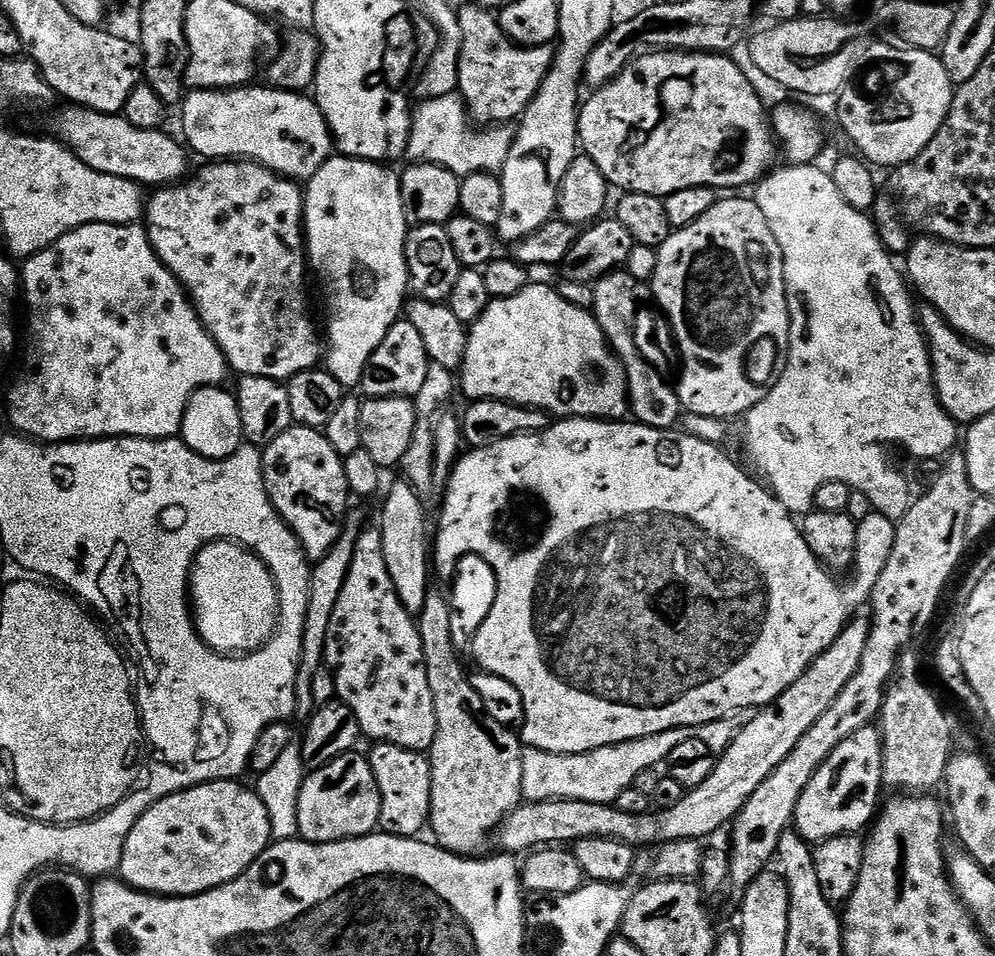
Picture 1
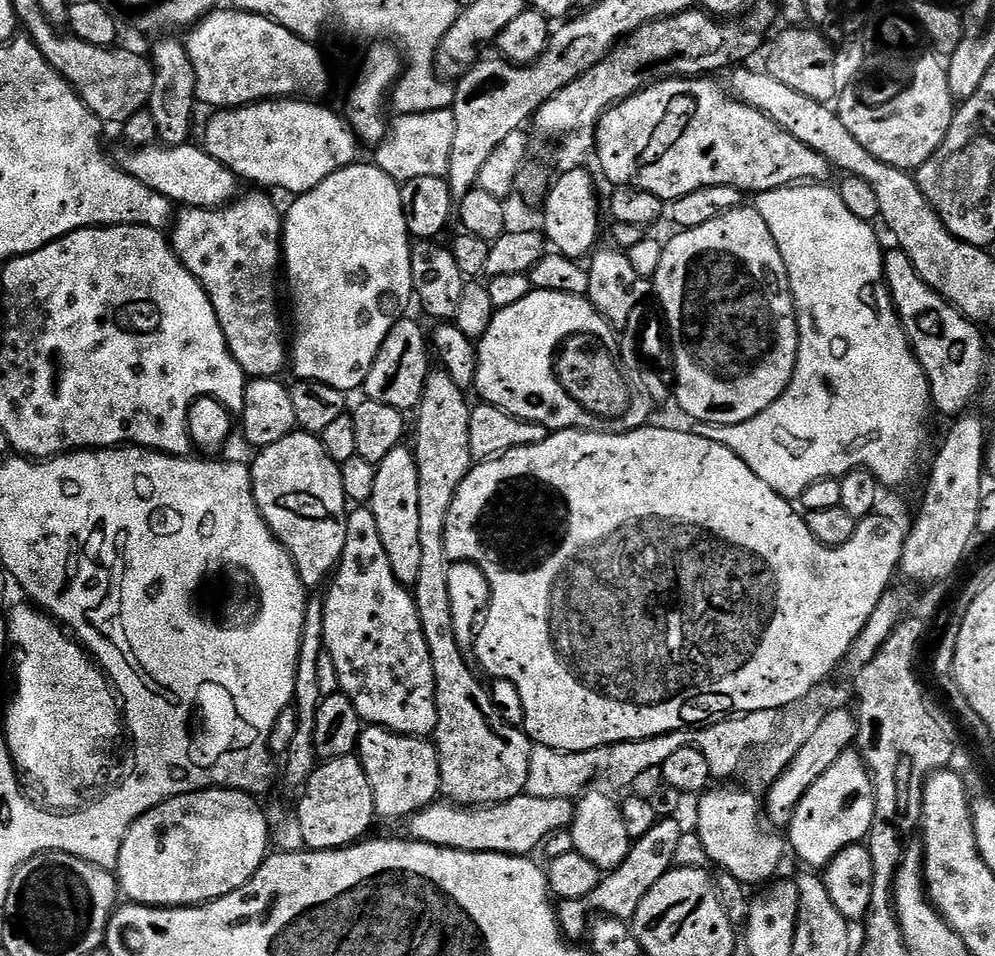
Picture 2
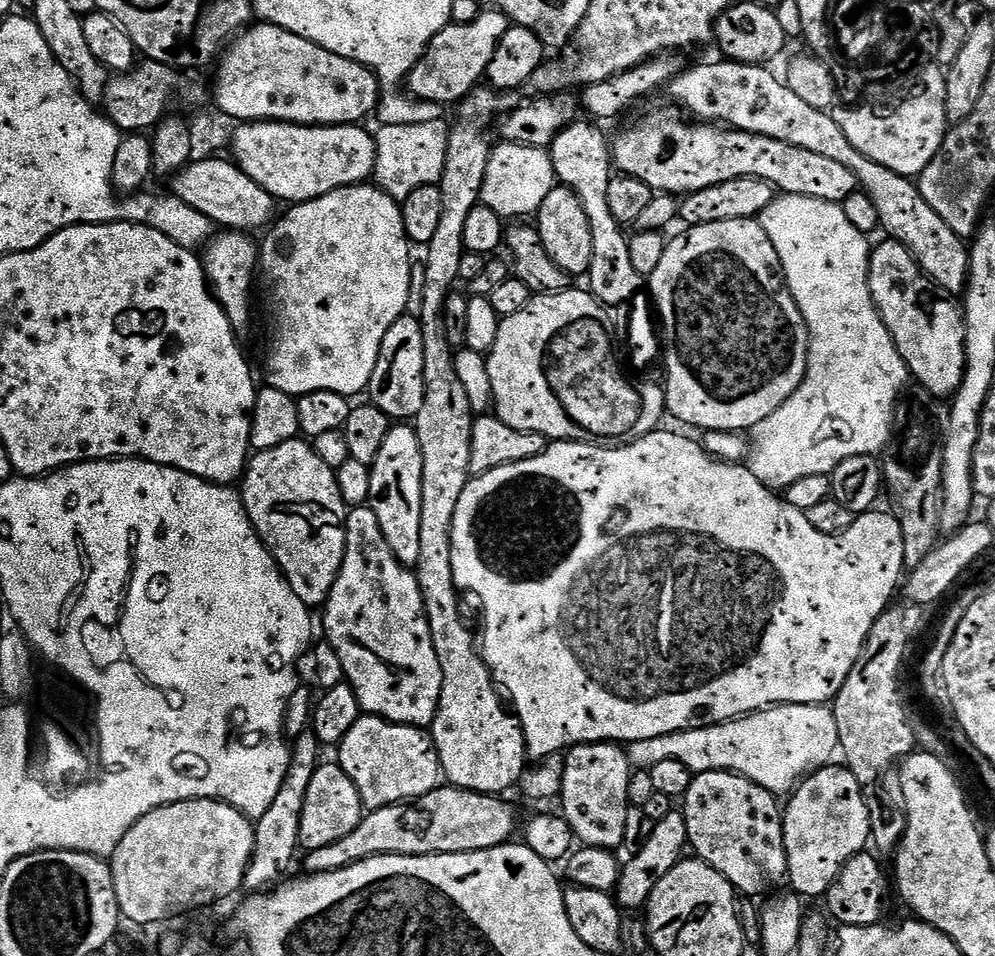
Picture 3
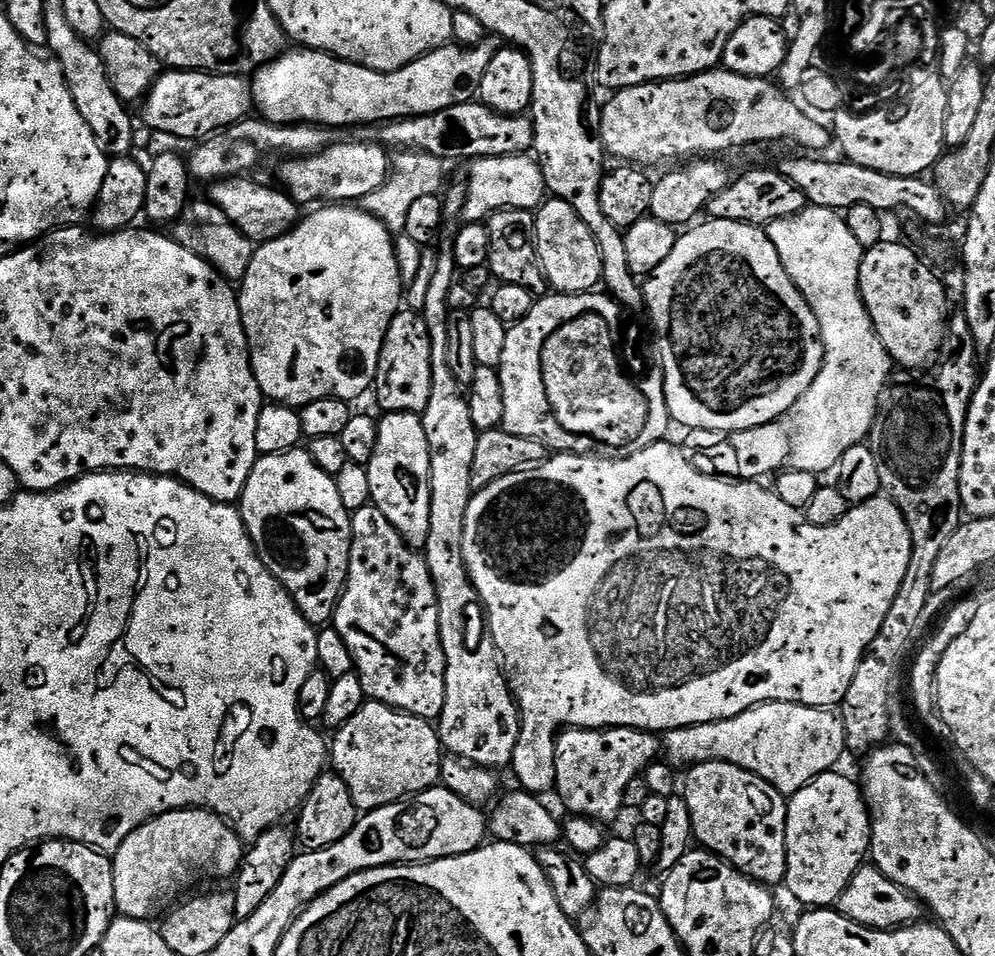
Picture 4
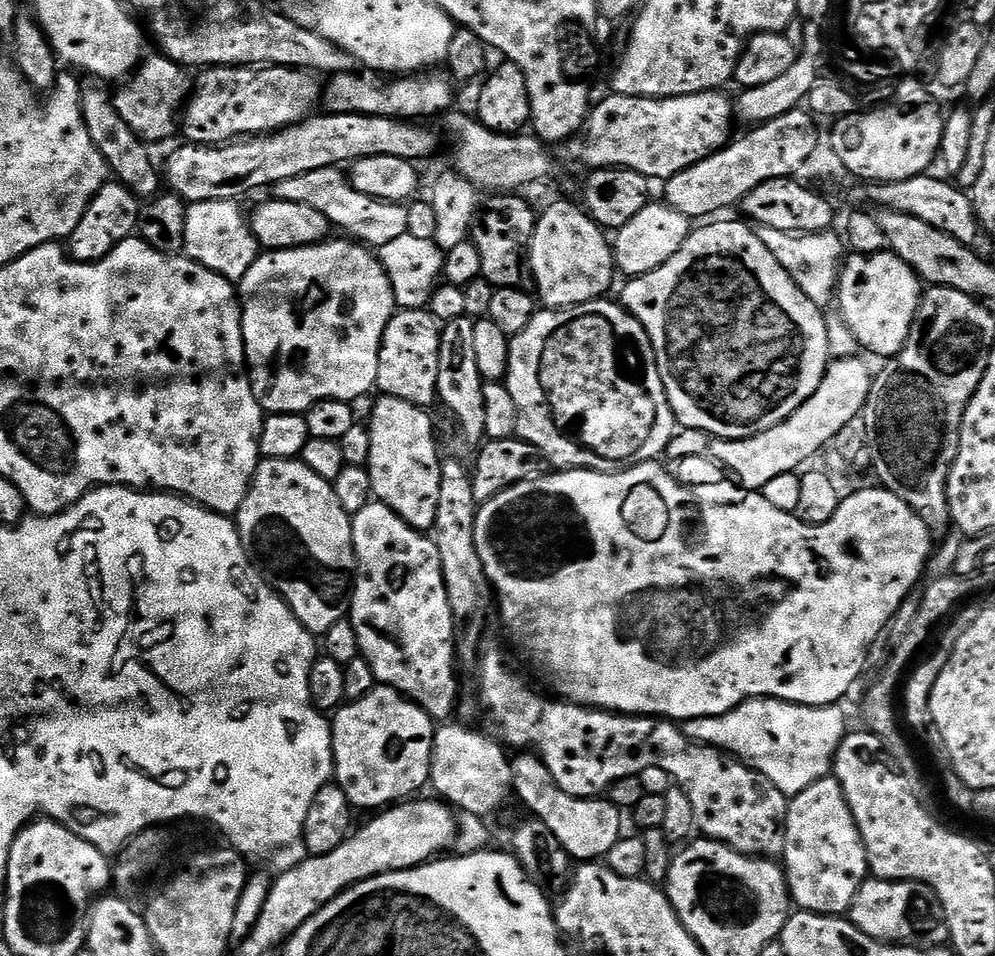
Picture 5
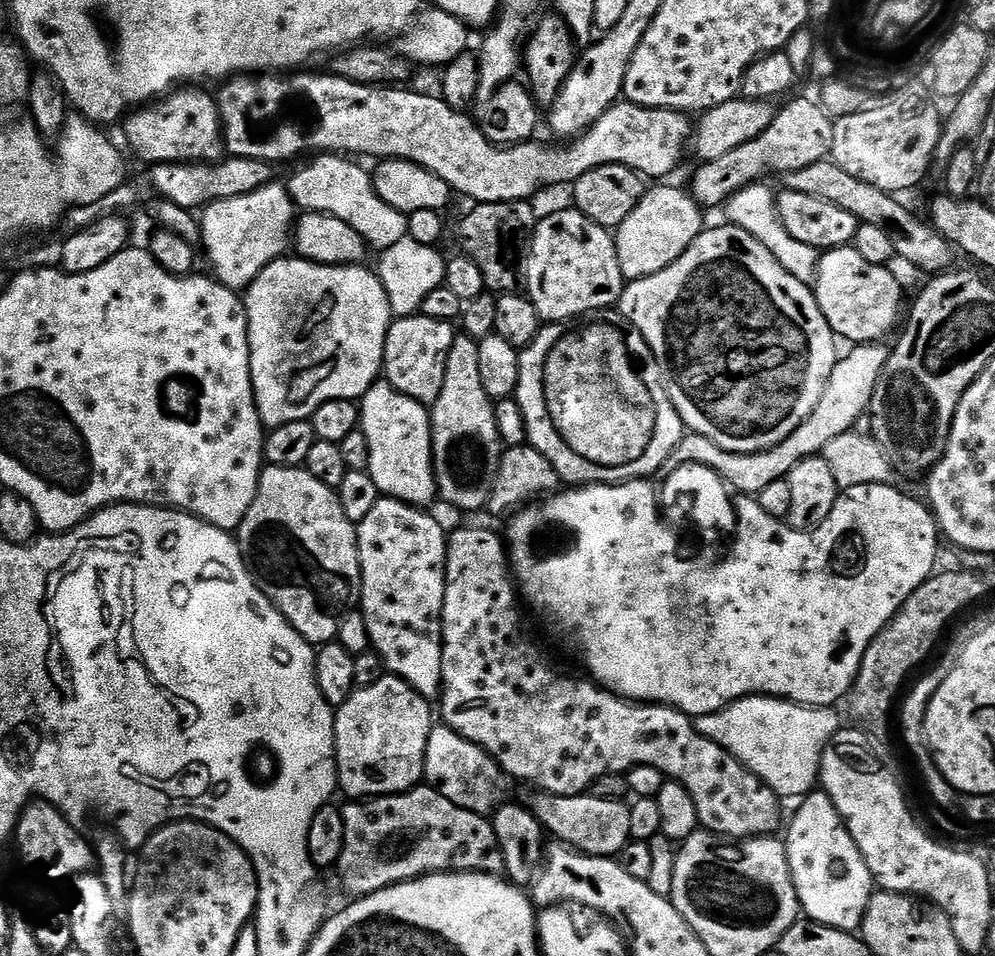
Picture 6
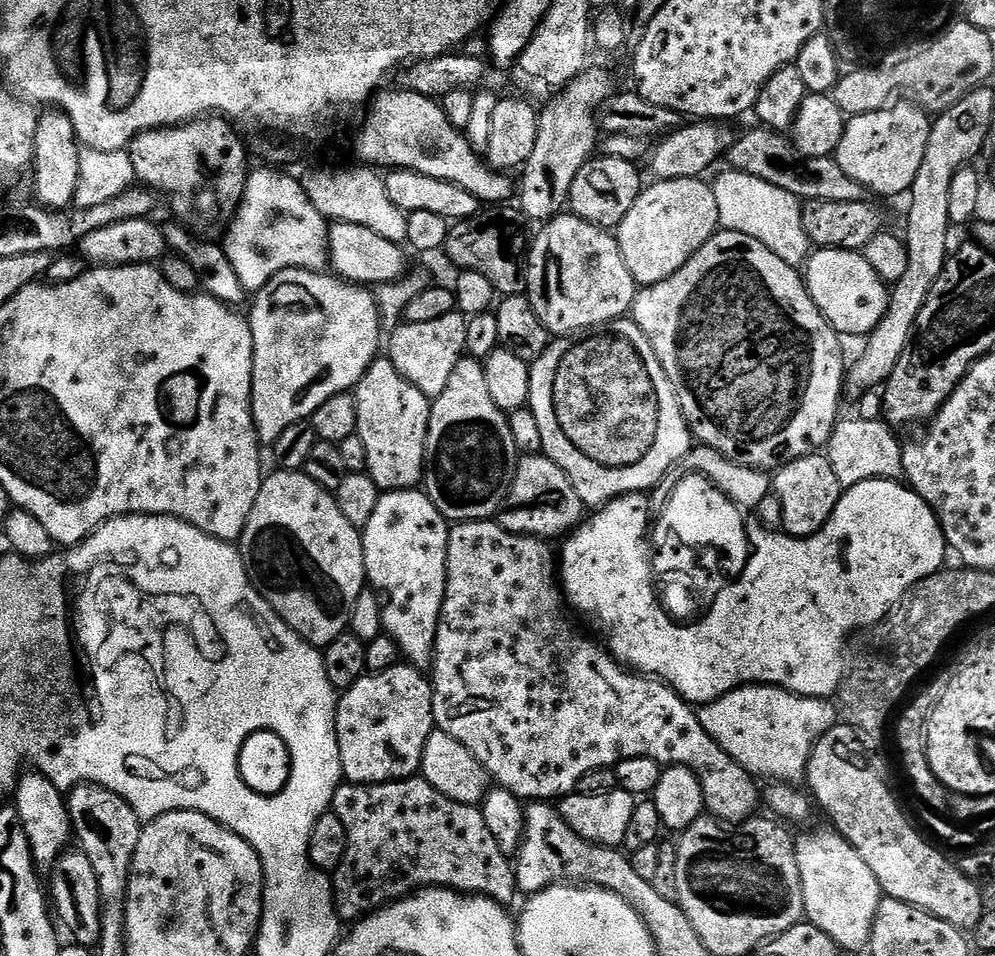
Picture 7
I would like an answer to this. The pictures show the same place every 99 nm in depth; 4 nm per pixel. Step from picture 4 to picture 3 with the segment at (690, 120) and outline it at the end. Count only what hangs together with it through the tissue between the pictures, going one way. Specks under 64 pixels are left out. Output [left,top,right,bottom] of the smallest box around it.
[666,62,969,294]

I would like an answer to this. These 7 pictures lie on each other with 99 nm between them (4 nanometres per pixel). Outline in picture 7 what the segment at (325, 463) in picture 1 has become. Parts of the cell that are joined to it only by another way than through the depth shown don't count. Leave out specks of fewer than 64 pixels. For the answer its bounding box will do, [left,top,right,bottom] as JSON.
[238,470,366,649]

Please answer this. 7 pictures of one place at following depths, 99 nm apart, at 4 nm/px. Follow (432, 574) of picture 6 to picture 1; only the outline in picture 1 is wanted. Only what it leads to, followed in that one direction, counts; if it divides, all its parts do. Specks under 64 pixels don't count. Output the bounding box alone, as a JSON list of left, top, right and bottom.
[324,527,438,753]

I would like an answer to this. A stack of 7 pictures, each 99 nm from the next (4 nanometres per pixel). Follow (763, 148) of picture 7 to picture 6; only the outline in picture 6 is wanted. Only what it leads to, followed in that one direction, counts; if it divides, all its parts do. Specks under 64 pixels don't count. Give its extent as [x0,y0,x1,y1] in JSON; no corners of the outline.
[782,158,953,274]

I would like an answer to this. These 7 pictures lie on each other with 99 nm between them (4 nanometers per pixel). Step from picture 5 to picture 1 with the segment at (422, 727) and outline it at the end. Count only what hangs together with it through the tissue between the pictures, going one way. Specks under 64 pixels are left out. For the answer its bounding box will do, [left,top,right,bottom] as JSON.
[367,744,432,838]

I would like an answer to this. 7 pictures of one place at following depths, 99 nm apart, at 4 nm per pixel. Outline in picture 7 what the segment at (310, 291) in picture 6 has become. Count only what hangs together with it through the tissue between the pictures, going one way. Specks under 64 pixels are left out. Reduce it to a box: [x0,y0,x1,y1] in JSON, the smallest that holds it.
[247,270,382,446]

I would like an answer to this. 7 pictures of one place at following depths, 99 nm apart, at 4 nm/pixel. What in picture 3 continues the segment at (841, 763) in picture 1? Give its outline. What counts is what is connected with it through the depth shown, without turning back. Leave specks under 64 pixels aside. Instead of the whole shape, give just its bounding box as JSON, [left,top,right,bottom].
[784,766,872,898]

